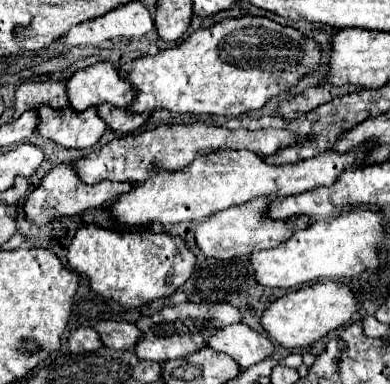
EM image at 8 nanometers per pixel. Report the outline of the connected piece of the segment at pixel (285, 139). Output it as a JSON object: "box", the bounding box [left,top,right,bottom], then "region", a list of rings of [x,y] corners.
{"box":[75,123,307,183],"region":[[[191,123],[191,125],[161,125],[157,129],[145,129],[137,131],[133,135],[125,135],[121,139],[113,139],[105,143],[97,153],[87,155],[79,161],[75,161],[75,173],[77,177],[87,183],[99,183],[103,179],[109,181],[127,181],[127,183],[139,183],[147,179],[147,171],[151,165],[159,163],[159,167],[169,169],[183,169],[195,155],[211,153],[217,149],[249,149],[255,151],[257,155],[273,155],[279,147],[287,143],[299,143],[307,137],[303,135],[291,135],[291,131],[279,131],[279,129],[259,129],[259,131],[247,131],[247,129],[237,129],[237,131],[225,131],[215,125],[207,123]]]}

